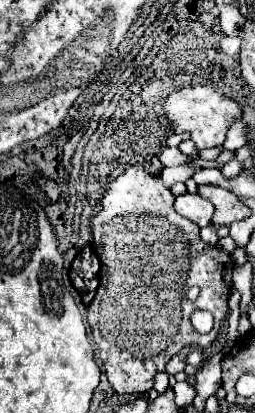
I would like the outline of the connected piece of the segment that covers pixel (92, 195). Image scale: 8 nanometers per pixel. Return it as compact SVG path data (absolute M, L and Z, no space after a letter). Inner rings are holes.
M47 135L33 141L33 173L17 173L17 187L27 189L35 201L45 207L53 231L57 233L61 251L65 251L65 265L77 257L77 251L91 247L101 261L101 283L95 293L95 311L91 311L91 333L99 349L99 359L105 367L107 379L117 393L145 393L153 389L153 375L163 371L167 361L183 347L207 349L225 319L231 291L231 255L219 247L205 245L199 237L199 227L191 225L185 217L175 213L175 197L161 179L151 173L149 165L137 165L137 169L125 169L121 175L113 173L81 173L71 161L47 161ZM197 285L201 289L195 301L187 299L187 289ZM199 309L207 309L215 315L215 327L211 333L197 333L191 327L191 315Z

